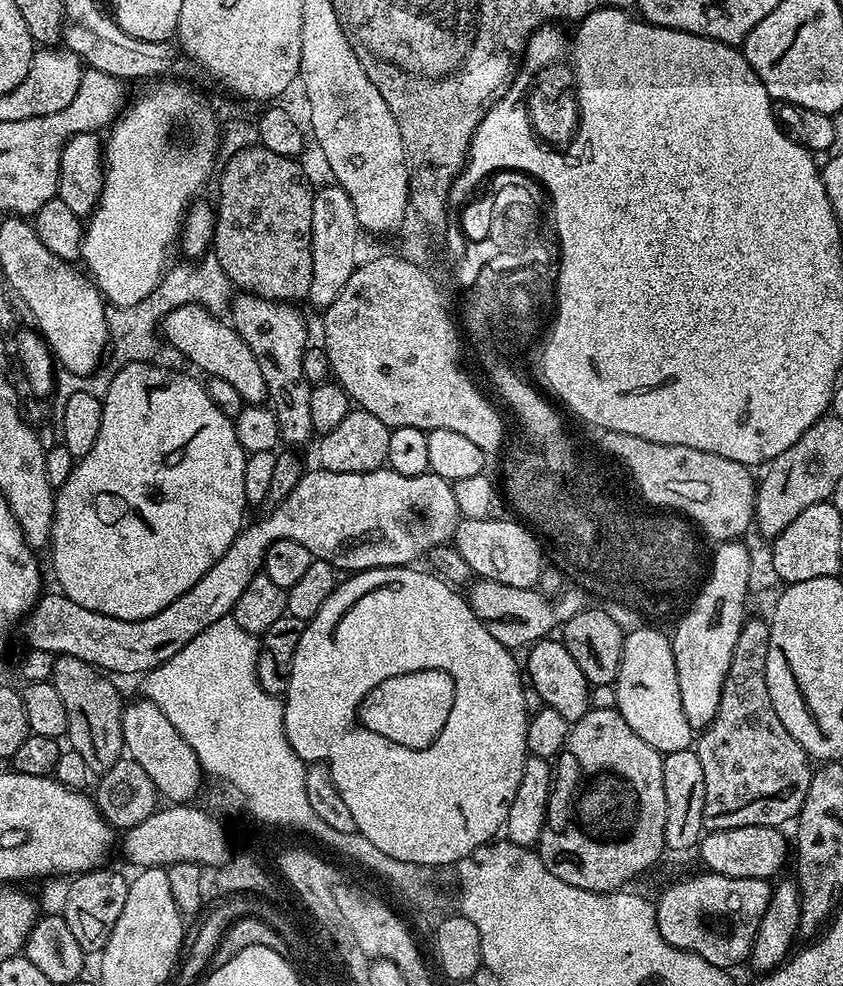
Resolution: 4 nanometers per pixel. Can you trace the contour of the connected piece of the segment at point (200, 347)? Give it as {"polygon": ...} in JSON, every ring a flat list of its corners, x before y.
{"polygon":[[197,304,184,305,166,314,162,321,162,336,168,339,172,348,177,348,190,363,202,371,208,372,209,377,217,376,225,382,230,382,234,390,238,390,245,405,263,405,268,399,268,387,266,378,262,378,262,370,258,366,258,358,246,346,246,342,236,333,231,323,224,324,219,315,209,312]]}

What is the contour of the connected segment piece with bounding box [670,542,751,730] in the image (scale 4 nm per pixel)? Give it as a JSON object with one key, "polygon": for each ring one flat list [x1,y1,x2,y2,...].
{"polygon":[[720,542,715,548,708,581,704,580,699,585,700,593,693,598,692,605,685,610,676,629,670,632,678,674,678,694,682,694,682,711,686,714,686,722,690,722,694,730,703,730,718,712,718,702,722,702,722,682,726,678,726,670,730,670,730,654,746,619,744,599,750,596,749,545]]}

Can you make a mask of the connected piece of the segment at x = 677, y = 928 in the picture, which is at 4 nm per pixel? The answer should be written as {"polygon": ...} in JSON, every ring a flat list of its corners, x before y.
{"polygon":[[701,871,701,876,676,880,655,901,656,925,678,950,698,954,714,966,732,970,735,964,749,959,754,946,754,934,762,914,772,897,773,885,758,878,730,878,717,872]]}

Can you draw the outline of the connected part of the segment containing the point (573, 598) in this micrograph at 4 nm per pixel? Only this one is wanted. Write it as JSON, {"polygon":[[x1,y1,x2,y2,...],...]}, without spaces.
{"polygon":[[476,578,467,589,466,599,472,606,472,613,483,622,486,630,490,630,490,634,494,634,494,638,498,638,498,642,502,642,502,646,509,650,524,650,537,640,551,637,555,628,557,631,567,620,574,618,574,614,585,608,583,594,576,588,570,588,549,598,536,588,506,586,502,582]]}

